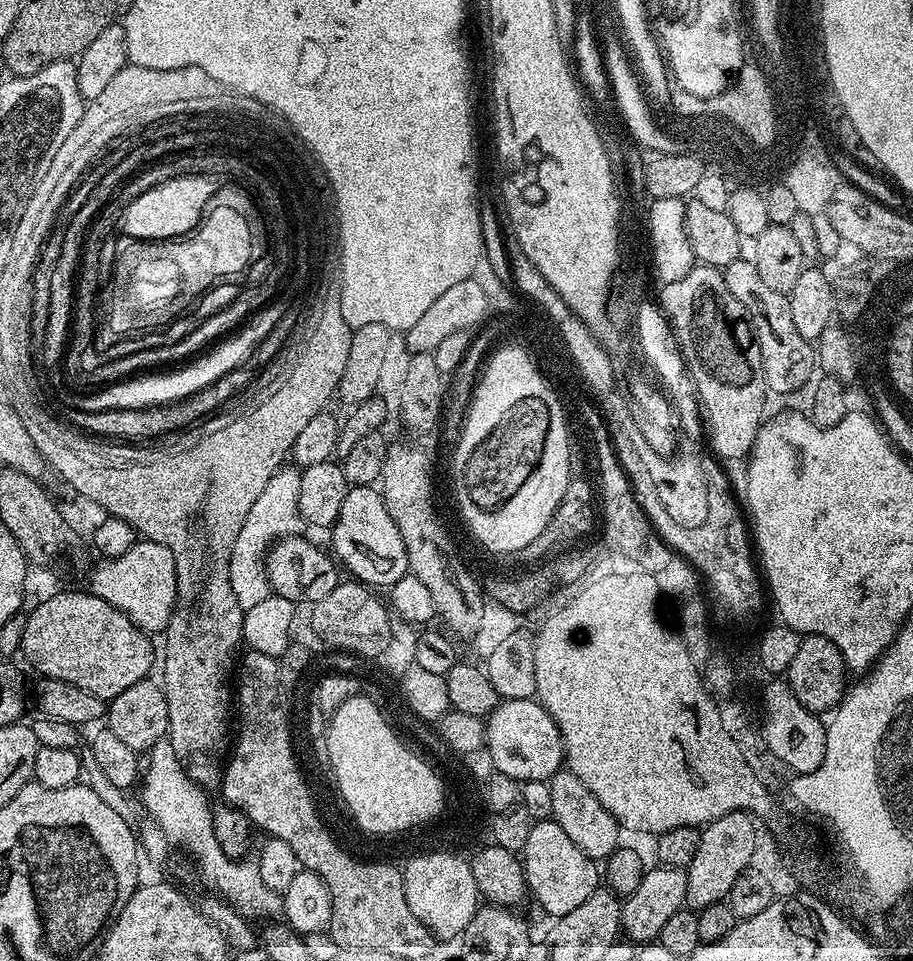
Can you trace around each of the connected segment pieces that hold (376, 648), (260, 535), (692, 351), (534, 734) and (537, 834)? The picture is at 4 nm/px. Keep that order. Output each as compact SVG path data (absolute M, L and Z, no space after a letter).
M344 580L326 597L320 599L316 614L312 615L312 627L321 632L329 643L341 648L367 652L372 658L385 653L391 647L393 621L387 605L367 585L356 580Z
M282 466L266 482L266 487L246 514L246 521L235 538L230 558L230 584L238 604L244 610L258 606L271 593L265 562L272 543L287 536L294 536L305 529L304 520L298 510L298 493L301 471L294 466Z
M697 263L686 274L686 278L678 278L678 282L670 282L659 289L660 304L664 307L663 315L671 324L675 336L675 347L687 368L695 385L699 407L706 421L706 440L711 451L721 461L743 461L752 450L752 442L756 432L765 419L764 396L766 385L762 370L762 354L756 349L756 341L752 331L752 321L748 312L730 290L726 290L723 271L711 268L708 264Z
M531 698L524 700L501 699L490 719L484 726L486 753L492 759L497 773L508 776L511 780L549 781L555 772L561 771L565 763L564 743L560 737L554 718L550 718L540 701Z
M551 818L533 823L526 846L522 849L522 863L527 891L540 903L541 910L549 912L552 918L577 909L602 884L602 872L597 861L582 854L582 850L578 850L567 836L566 830L562 830L562 826Z

